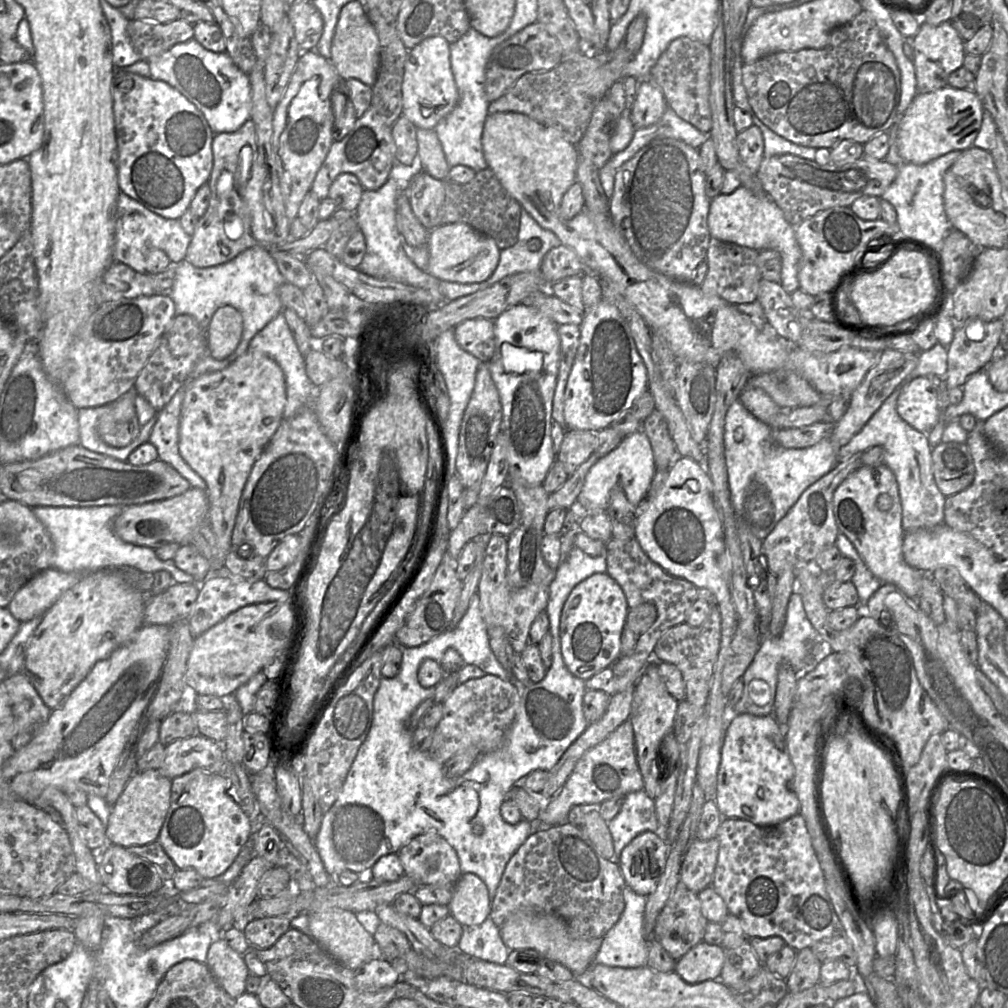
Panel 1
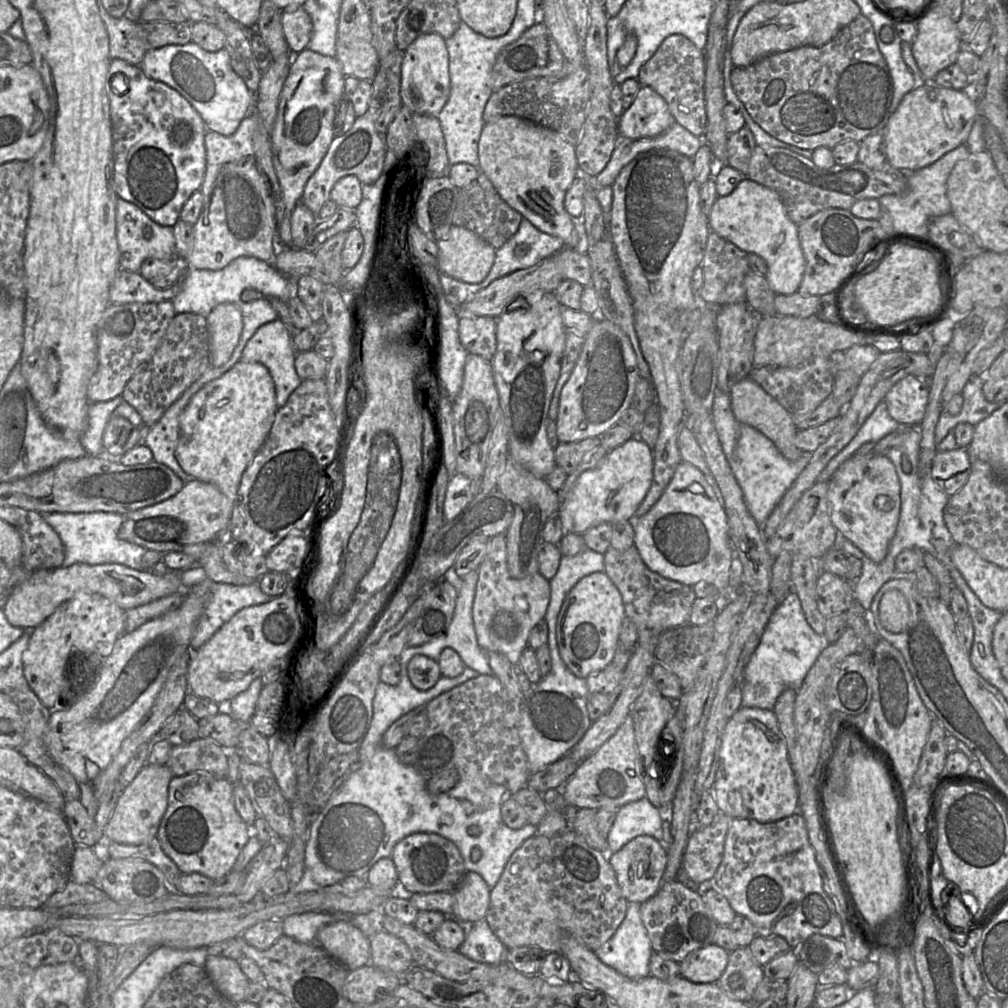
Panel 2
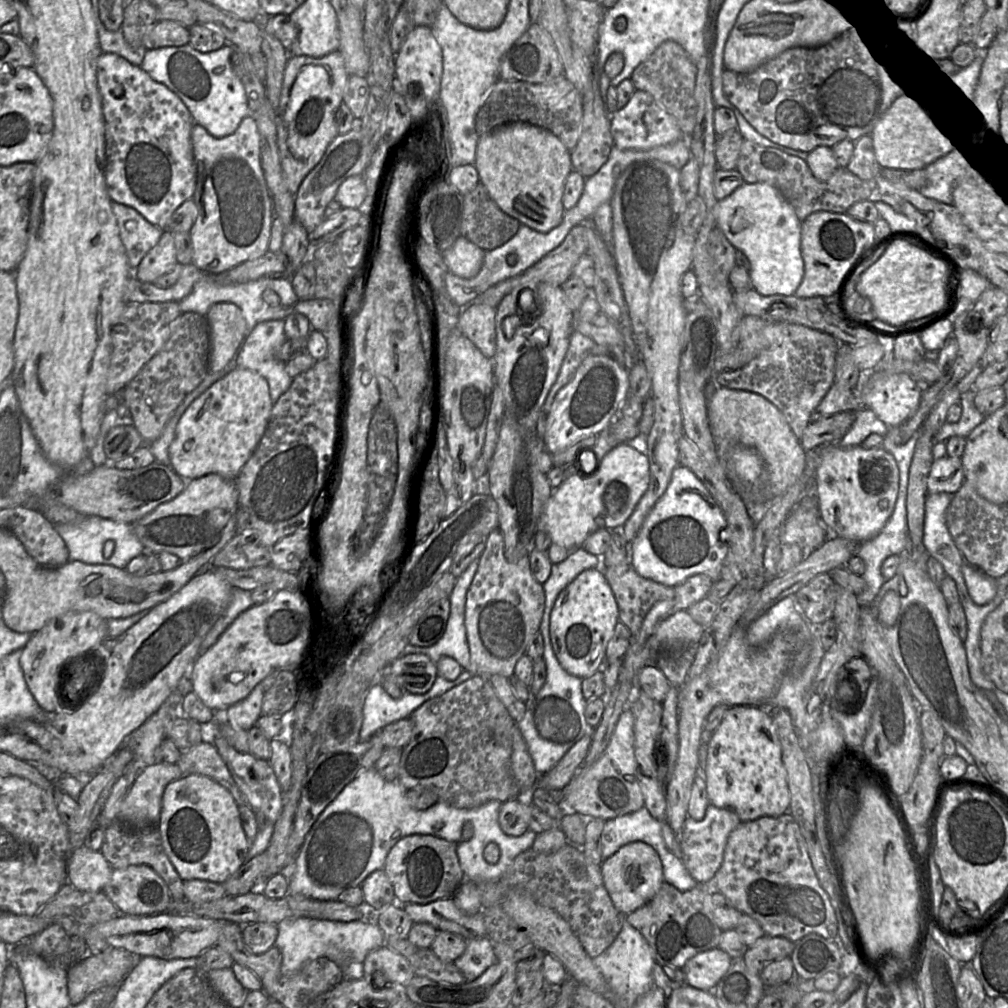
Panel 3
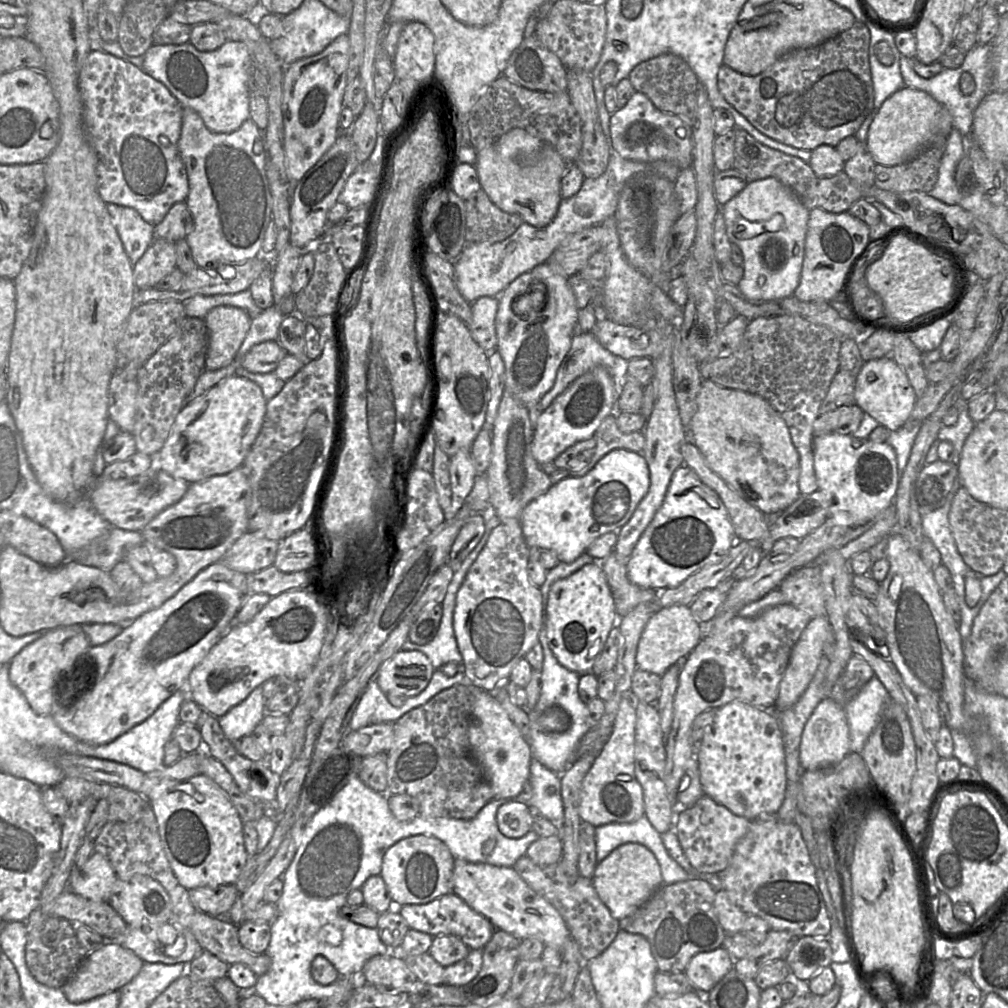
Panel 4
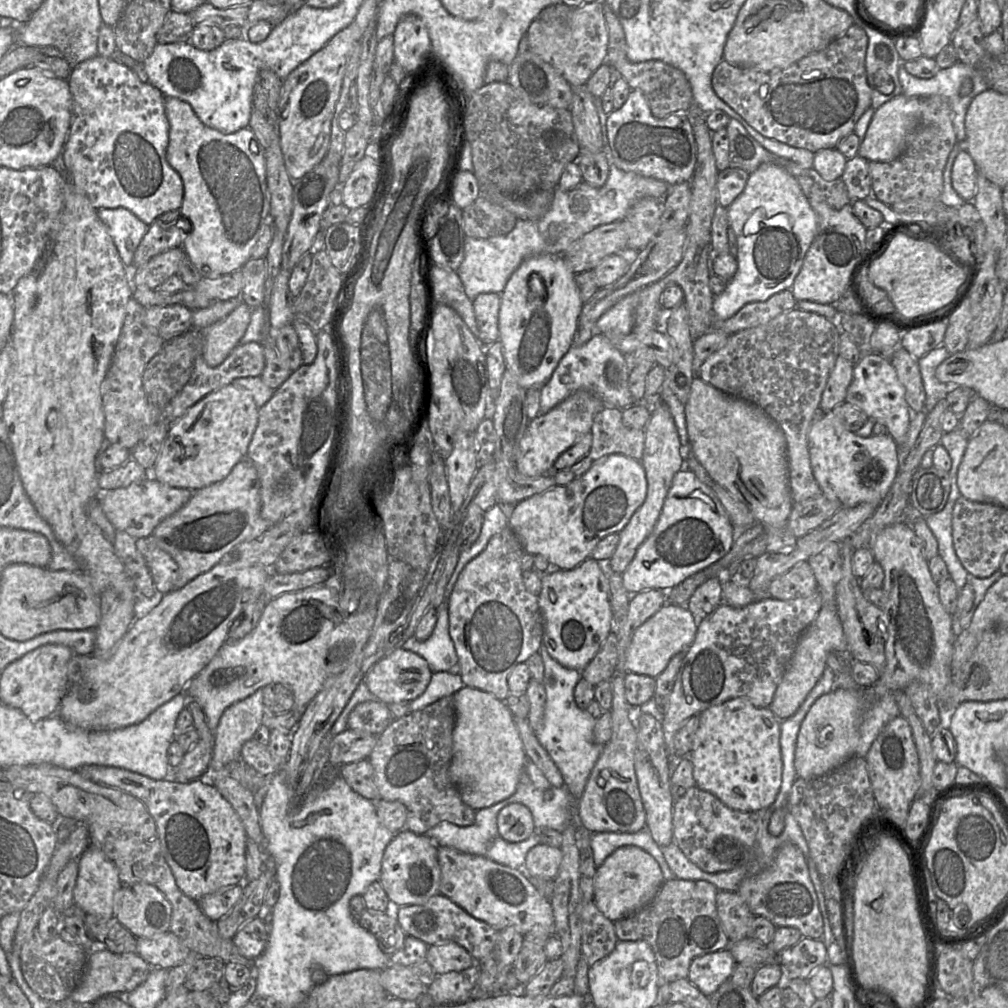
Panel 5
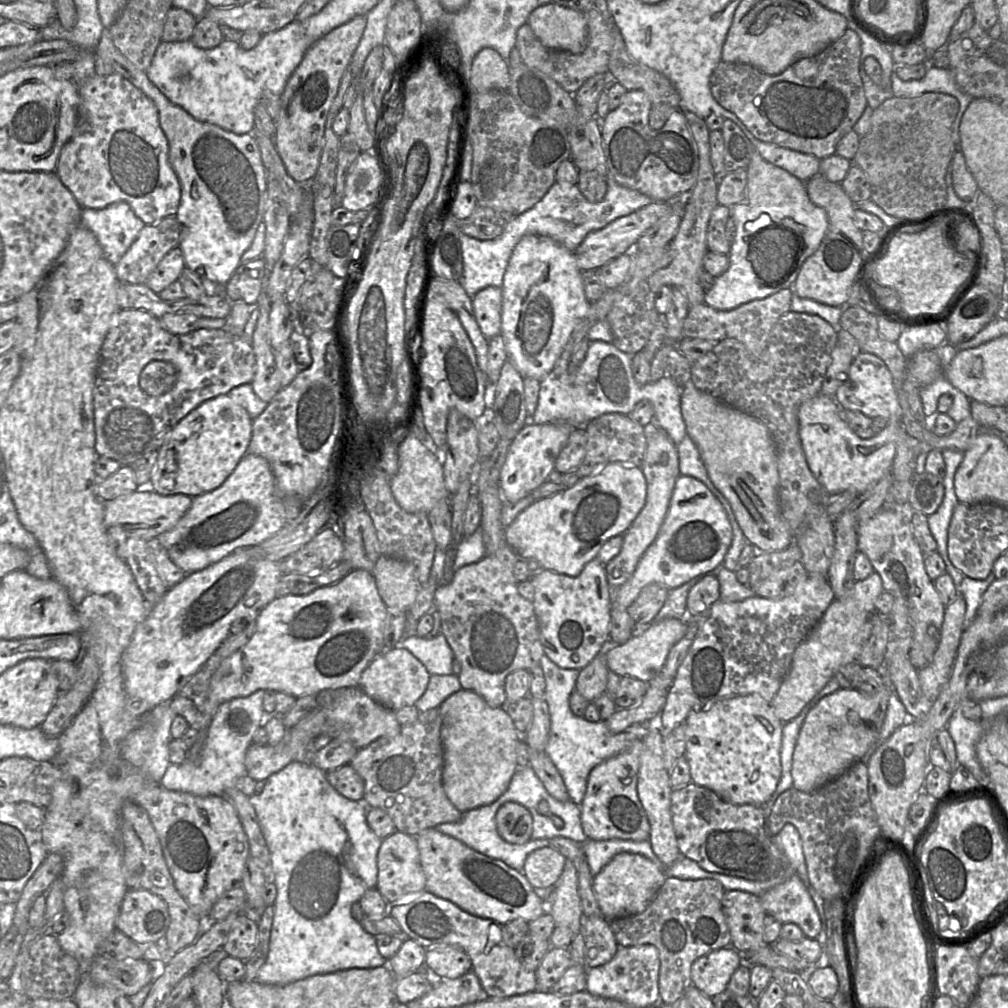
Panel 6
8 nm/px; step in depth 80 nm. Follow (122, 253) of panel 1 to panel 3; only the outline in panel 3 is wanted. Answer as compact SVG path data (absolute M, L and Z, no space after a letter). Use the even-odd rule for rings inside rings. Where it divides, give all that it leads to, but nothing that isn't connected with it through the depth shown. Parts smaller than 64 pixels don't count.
M113 201L111 207L134 275L134 270L148 251L158 243L164 231L148 222L132 207Z

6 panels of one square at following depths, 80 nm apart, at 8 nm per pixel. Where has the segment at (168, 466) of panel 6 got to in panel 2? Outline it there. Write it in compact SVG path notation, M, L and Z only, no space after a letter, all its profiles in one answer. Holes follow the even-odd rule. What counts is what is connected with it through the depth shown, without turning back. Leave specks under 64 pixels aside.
M239 360L222 376L196 392L183 411L175 449L179 465L193 479L214 484L234 506L242 475L265 442L277 410L275 386L268 369L261 363Z

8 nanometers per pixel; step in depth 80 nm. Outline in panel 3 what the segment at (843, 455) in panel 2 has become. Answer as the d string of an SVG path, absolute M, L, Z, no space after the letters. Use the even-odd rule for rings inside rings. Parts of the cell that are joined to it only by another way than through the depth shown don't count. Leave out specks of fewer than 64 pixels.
M862 408L856 411L856 419L852 427L838 443L844 448L861 446L870 434L875 433L885 436L888 430L889 427L872 410Z

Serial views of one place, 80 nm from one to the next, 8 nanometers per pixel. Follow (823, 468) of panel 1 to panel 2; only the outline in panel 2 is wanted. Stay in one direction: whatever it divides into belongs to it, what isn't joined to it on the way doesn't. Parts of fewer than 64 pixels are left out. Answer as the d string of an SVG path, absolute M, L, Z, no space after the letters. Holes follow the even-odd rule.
M718 387L715 390L711 417L725 457L742 490L746 506L756 523L762 527L786 491L807 466L810 453L803 452L795 461L787 460L768 437L735 418L729 393Z

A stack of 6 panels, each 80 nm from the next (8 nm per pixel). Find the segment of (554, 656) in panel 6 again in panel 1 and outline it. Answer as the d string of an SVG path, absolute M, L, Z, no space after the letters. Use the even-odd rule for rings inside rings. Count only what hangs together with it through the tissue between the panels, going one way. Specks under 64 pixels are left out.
M595 573L573 588L560 618L561 655L572 675L585 681L621 656L621 634L628 609L622 588L608 573Z

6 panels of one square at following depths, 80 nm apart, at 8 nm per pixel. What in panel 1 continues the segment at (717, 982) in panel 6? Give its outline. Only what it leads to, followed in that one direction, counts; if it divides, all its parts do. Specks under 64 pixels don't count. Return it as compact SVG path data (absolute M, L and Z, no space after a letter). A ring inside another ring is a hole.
M702 941L676 960L674 971L690 984L719 980L725 956L723 946Z

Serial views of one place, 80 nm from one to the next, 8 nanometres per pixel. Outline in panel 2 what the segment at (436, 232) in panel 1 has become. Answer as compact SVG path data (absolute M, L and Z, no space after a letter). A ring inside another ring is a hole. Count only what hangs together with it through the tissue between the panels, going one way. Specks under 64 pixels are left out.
M452 225L447 236L437 242L440 273L456 280L477 284L489 274L496 249L474 232Z

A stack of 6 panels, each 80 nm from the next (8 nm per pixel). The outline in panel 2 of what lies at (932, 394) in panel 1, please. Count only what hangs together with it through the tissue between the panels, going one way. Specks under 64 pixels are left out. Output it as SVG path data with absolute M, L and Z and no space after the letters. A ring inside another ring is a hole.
M908 375L893 385L883 401L895 421L907 426L918 426L924 418L928 396L929 388L924 380Z

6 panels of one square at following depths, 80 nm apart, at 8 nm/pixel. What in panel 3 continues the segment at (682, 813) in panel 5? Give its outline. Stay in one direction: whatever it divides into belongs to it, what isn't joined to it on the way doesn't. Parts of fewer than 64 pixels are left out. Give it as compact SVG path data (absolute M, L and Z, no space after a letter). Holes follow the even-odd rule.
M711 803L702 820L686 818L682 831L678 834L678 839L682 848L682 860L689 873L698 883L713 884L716 872L724 859L728 837L741 822L741 819L734 812L716 807Z

